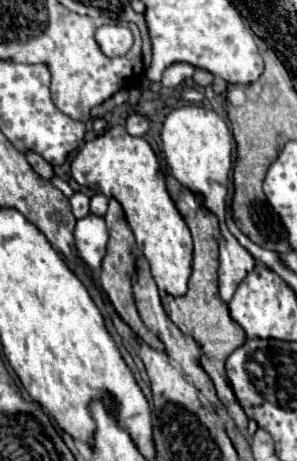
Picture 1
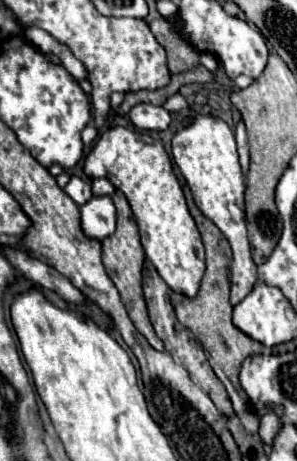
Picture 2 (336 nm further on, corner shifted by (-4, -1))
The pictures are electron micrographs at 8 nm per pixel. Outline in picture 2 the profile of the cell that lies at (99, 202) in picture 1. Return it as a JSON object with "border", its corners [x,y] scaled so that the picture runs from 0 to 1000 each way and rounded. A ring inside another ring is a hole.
{"border":[[[323,386],[323,390],[310,390],[310,421],[316,425],[370,425],[370,421],[384,421],[384,403],[370,399],[364,386]]]}

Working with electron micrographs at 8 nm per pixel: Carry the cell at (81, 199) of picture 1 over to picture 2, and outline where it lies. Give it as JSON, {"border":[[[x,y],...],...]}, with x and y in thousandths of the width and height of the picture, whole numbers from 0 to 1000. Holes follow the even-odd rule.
{"border":[[[242,382],[236,386],[236,395],[222,399],[222,408],[215,408],[215,416],[263,443],[263,447],[276,447],[276,443],[290,443],[303,430],[310,430],[310,412],[303,412],[303,399],[290,395],[290,390],[276,390],[276,386],[263,386],[263,382]]]}

